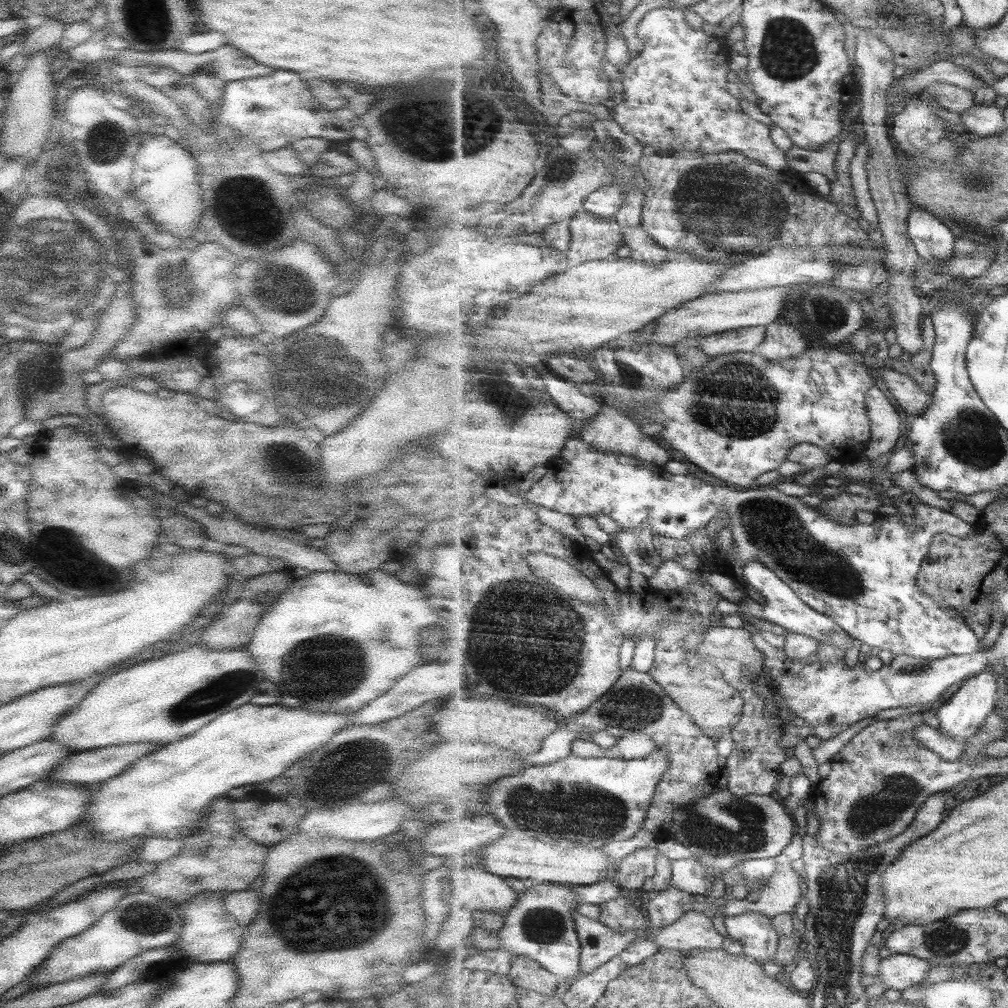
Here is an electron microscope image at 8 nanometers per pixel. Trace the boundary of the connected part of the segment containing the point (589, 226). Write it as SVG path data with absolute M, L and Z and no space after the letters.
M585 210L579 211L570 222L571 244L566 256L568 266L587 261L611 260L623 245L624 228L613 219L604 219Z

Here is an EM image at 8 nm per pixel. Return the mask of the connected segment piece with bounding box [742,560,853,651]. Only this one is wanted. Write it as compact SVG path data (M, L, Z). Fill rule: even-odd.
M749 560L743 572L742 583L745 586L756 588L766 600L763 604L762 621L769 621L785 628L788 632L801 634L804 636L814 637L818 642L829 642L836 644L838 647L847 650L853 644L853 639L849 634L843 631L837 623L833 621L826 614L821 614L813 607L806 603L802 598L797 596L797 593L787 584L779 575L777 575L771 568L767 568L763 562L759 560Z

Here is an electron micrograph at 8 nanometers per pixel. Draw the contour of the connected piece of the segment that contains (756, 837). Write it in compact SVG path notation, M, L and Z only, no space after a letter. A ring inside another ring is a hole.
M718 788L709 796L688 804L679 812L676 811L674 824L673 838L680 840L681 844L691 849L692 856L694 854L695 858L711 864L713 864L713 856L721 856L721 854L733 854L735 860L739 858L739 854L742 854L744 861L752 858L776 858L790 846L796 833L801 832L783 801L777 802L769 795L749 794L737 797L729 789L720 790Z

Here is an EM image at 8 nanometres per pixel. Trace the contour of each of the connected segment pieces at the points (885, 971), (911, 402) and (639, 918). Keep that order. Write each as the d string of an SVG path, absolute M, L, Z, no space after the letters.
M889 955L880 960L879 975L874 977L873 983L883 983L886 990L903 992L921 984L932 968L927 961L917 956Z
M879 369L878 378L888 388L893 400L905 413L917 416L930 408L934 399L931 391L926 391L912 376L901 374L893 369Z
M620 896L600 904L601 914L598 918L605 926L617 932L645 930L649 928L649 920L639 912L639 898Z

